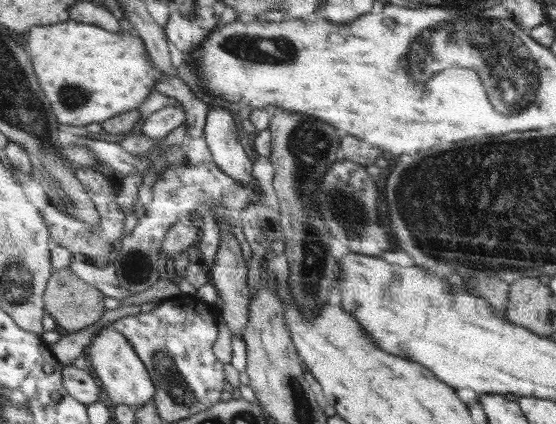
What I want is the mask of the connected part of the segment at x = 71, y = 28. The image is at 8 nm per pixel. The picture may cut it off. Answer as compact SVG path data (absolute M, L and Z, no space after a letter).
M72 19L56 25L36 24L29 33L29 39L36 73L61 124L78 127L92 123L103 124L118 115L138 110L160 78L148 59L144 41L134 31L116 33L100 25Z

